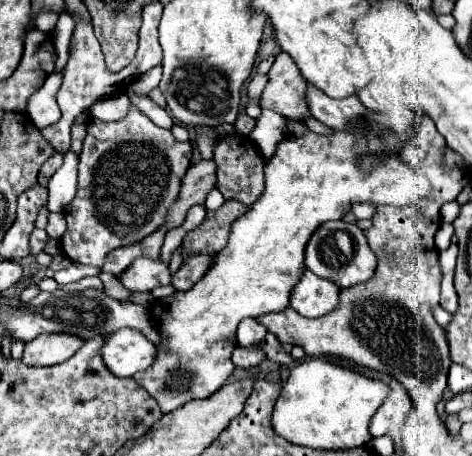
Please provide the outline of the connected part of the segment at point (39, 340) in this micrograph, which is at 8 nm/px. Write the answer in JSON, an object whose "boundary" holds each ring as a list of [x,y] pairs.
{"boundary":[[[38,335],[36,339],[28,341],[24,347],[24,355],[22,355],[22,363],[30,365],[30,367],[50,367],[50,365],[58,365],[66,359],[70,359],[80,347],[82,347],[82,339],[74,339],[74,335]]]}

